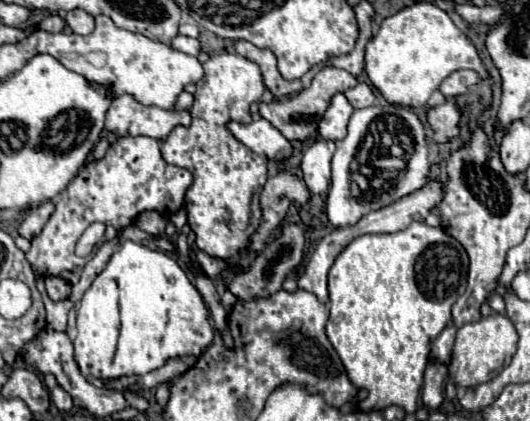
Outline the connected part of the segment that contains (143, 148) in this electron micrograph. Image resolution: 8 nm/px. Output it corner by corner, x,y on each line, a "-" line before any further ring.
118,137
110,147
106,157
94,161
90,159
80,171
78,175
68,183
66,191
60,195
60,199
56,199
54,203
54,213
50,215
48,223
44,225
42,233
36,235
32,239
32,247
26,253
28,263
32,265
34,273
40,277
62,277
64,281
68,281
70,285
74,285
80,279
80,273
84,269
84,265
90,261
90,257
76,257
74,253
74,245
80,239
80,235
84,233
84,229
94,223
100,221
106,225
106,241
114,239
116,233
128,225
132,225
136,221
136,217
142,211
158,211
162,215
174,215
182,205
184,205
184,195
188,191
188,187
192,185
192,175
190,171
170,165
162,159
160,155
160,141
152,139
152,137

